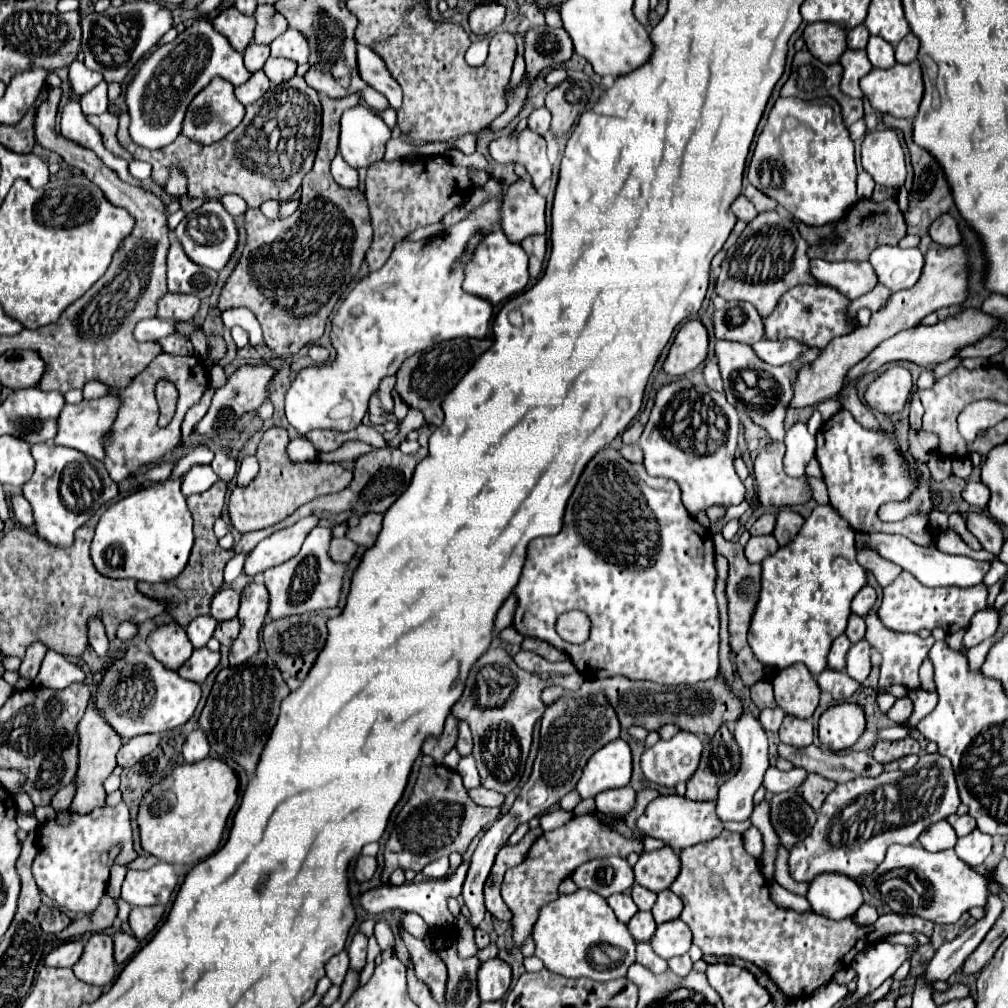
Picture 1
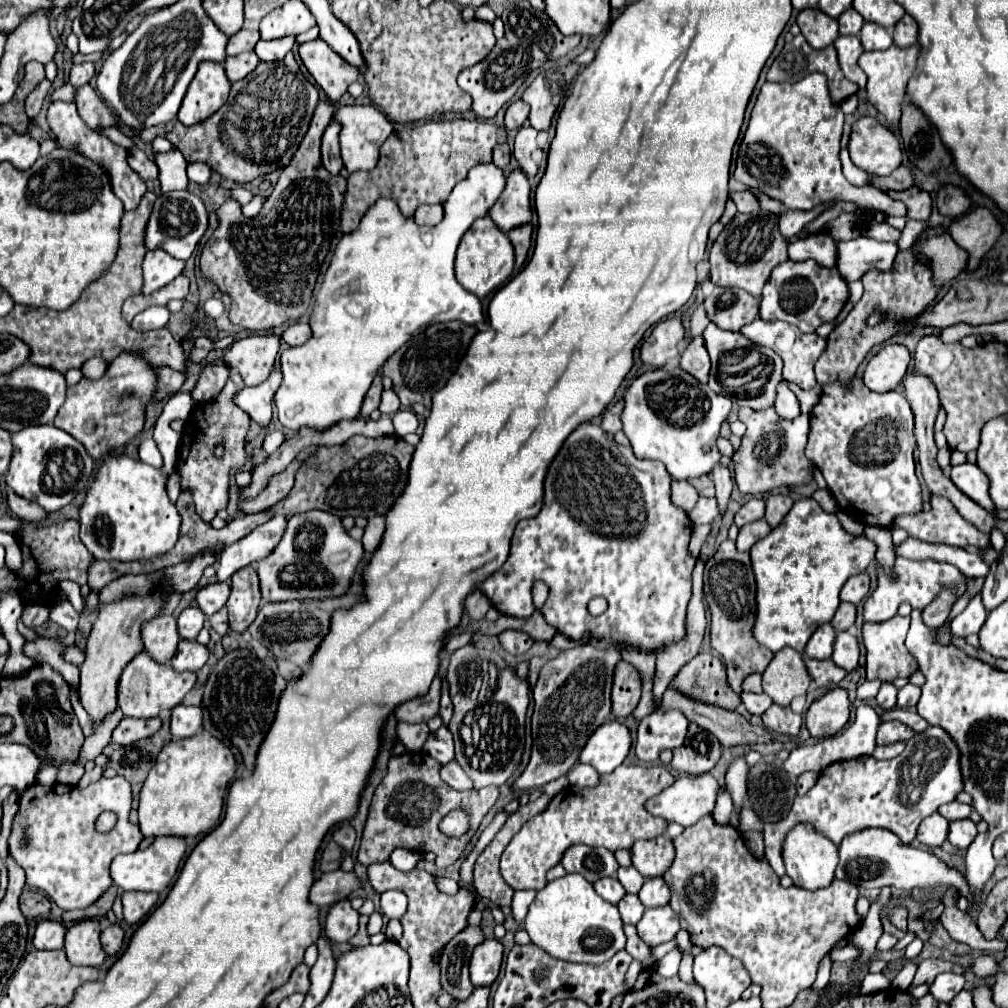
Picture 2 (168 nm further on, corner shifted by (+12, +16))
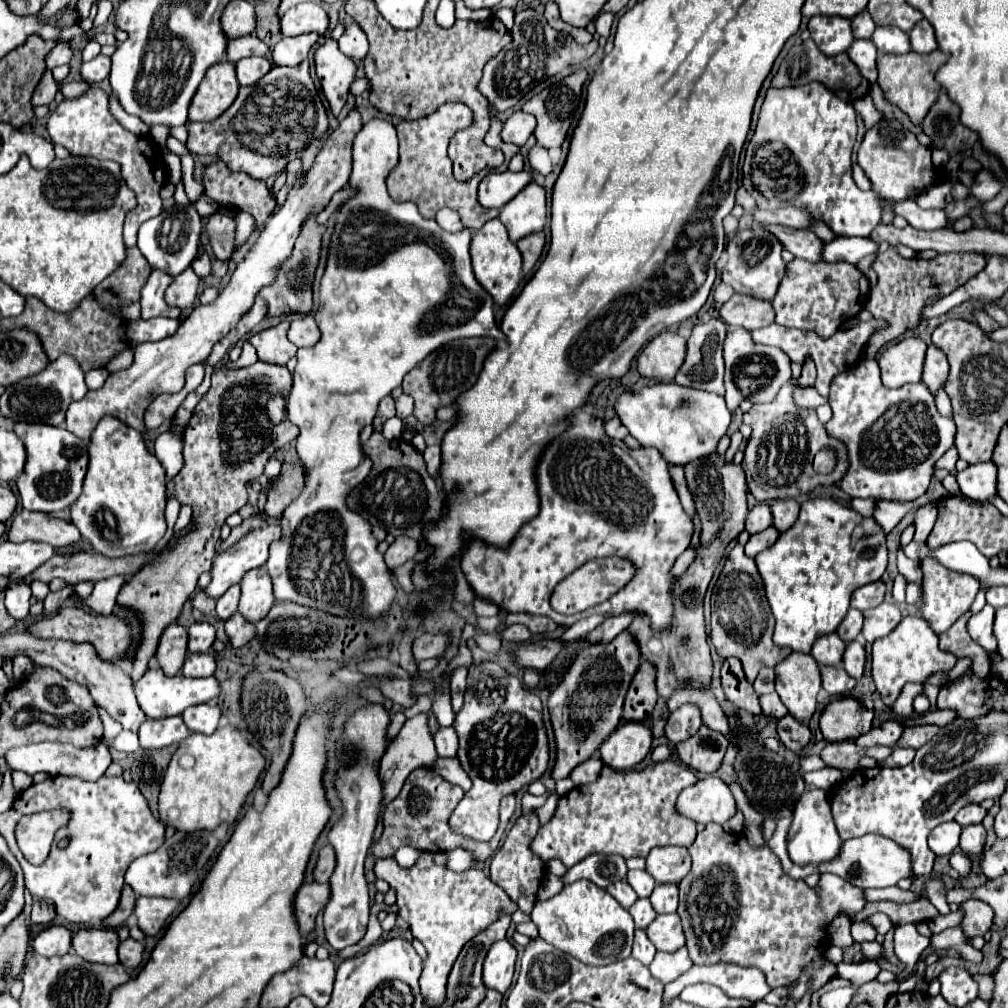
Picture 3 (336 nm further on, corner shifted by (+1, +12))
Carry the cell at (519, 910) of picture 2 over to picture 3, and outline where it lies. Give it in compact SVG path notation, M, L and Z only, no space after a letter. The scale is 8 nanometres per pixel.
M546 874L546 878L542 880L542 884L540 884L540 888L538 888L538 892L536 892L536 902L540 902L540 900L548 900L550 896L556 896L560 890L564 888L564 884L562 884L562 880L558 878L558 876L554 876L554 874Z

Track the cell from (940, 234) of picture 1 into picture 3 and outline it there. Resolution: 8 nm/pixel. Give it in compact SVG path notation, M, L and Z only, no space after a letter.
M982 170L982 172L976 174L970 192L972 192L972 198L982 204L986 200L992 200L1000 192L1000 188L1002 188L1002 184L990 172Z

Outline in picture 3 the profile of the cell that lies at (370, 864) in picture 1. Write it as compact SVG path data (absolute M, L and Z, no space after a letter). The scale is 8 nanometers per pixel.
M324 846L320 850L320 856L318 856L318 864L316 864L316 870L314 870L314 878L316 882L328 882L332 872L336 868L336 854L334 854L334 848L332 846Z

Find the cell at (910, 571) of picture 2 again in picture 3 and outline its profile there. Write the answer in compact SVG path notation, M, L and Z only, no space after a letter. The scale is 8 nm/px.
M880 604L870 612L870 616L864 616L862 634L868 642L874 642L890 634L900 620L902 620L902 612L896 604Z

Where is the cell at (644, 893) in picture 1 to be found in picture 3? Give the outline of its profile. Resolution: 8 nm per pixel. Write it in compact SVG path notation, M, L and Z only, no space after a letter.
M628 870L626 880L634 888L638 898L648 898L656 886L656 880L646 870Z

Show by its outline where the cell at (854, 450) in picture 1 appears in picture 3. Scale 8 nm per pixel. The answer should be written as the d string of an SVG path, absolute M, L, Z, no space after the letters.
M862 360L854 368L848 368L846 372L834 376L830 382L830 406L834 416L826 424L826 432L828 436L844 442L848 450L850 466L840 480L840 488L852 498L874 498L876 502L894 500L900 504L914 502L928 490L934 462L954 446L956 424L954 420L938 414L934 396L928 392L928 388L922 382L906 384L896 390L884 388L876 360Z

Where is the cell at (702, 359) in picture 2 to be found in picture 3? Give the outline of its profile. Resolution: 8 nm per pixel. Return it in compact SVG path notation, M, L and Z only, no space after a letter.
M718 318L694 326L692 336L688 338L686 360L674 380L682 386L724 394L722 386L724 336L726 336L726 324Z

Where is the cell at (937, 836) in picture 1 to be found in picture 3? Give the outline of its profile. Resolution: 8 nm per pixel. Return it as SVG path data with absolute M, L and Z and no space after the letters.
M944 822L936 826L930 836L928 836L928 846L936 856L946 856L952 854L954 848L958 846L960 840L960 826L956 822Z

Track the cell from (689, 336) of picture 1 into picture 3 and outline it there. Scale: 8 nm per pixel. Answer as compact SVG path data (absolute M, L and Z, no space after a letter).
M662 332L652 338L638 356L638 372L654 380L672 380L686 358L686 338Z

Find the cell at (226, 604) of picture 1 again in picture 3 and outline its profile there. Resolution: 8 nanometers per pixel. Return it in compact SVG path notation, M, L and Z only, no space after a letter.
M238 584L232 586L224 596L218 598L218 602L216 602L216 614L218 614L220 620L228 620L236 612L238 598L240 598L240 586Z

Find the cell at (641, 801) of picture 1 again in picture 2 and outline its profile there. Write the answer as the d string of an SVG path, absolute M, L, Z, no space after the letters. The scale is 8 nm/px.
M655 764L655 766L619 766L611 774L601 776L601 780L595 788L575 788L575 786L563 788L541 814L531 818L513 836L513 840L509 842L509 846L505 848L505 852L501 856L501 876L513 890L531 890L531 888L541 890L547 884L547 878L545 878L547 870L553 868L555 864L559 864L563 852L573 844L603 846L603 848L615 852L619 848L629 850L635 840L651 840L651 838L665 834L669 822L649 814L645 810L645 802L649 800L649 796L657 796L661 790L665 790L673 782L675 782L675 776L669 772L669 768L665 768L663 764Z

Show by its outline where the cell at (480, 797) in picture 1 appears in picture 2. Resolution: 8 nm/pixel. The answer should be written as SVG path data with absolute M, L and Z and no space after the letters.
M453 760L451 764L443 764L441 766L441 776L443 776L443 782L447 782L451 788L455 790L471 790L473 788L473 782L469 780L469 776L459 768L459 764Z

